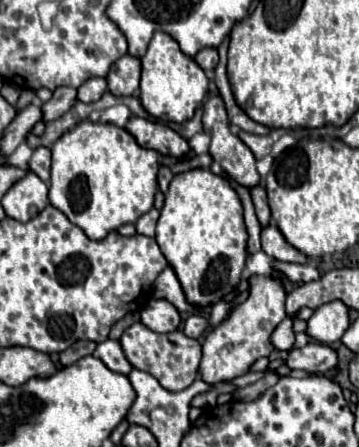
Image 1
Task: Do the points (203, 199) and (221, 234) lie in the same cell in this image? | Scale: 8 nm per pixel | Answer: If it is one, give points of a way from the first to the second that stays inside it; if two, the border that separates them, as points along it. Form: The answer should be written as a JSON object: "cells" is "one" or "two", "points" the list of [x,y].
{"cells":"one","points":[[216,229]]}

